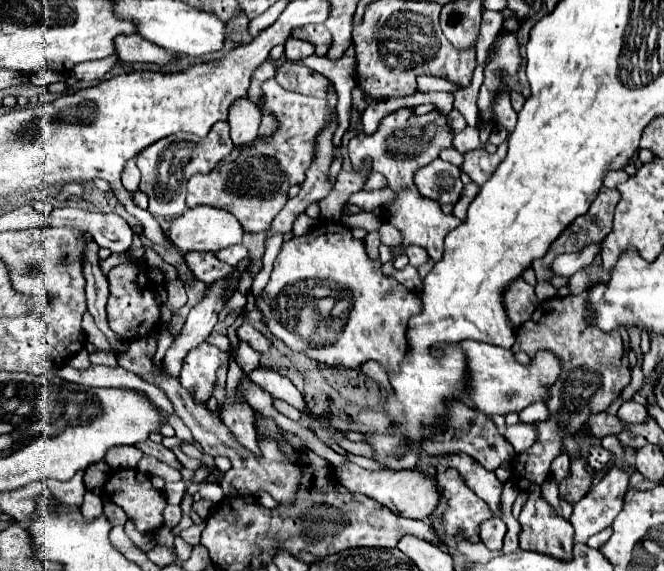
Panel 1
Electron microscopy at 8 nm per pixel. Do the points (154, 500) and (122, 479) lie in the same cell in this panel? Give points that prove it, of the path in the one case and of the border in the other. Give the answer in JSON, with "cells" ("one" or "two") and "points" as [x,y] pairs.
{"cells":"one","points":[[138,490]]}

